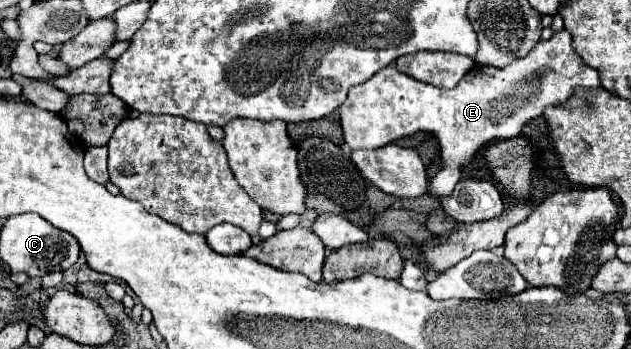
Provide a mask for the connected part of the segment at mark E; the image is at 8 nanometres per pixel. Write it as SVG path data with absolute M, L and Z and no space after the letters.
M563 29L549 41L539 41L527 57L513 61L505 69L473 65L453 89L419 83L397 71L395 65L383 67L365 83L349 89L339 115L349 149L383 147L417 131L433 133L441 147L443 167L429 189L445 197L459 183L463 169L475 159L479 149L517 137L525 123L543 115L547 105L565 103L577 85L599 87L599 75L573 51L571 35Z

